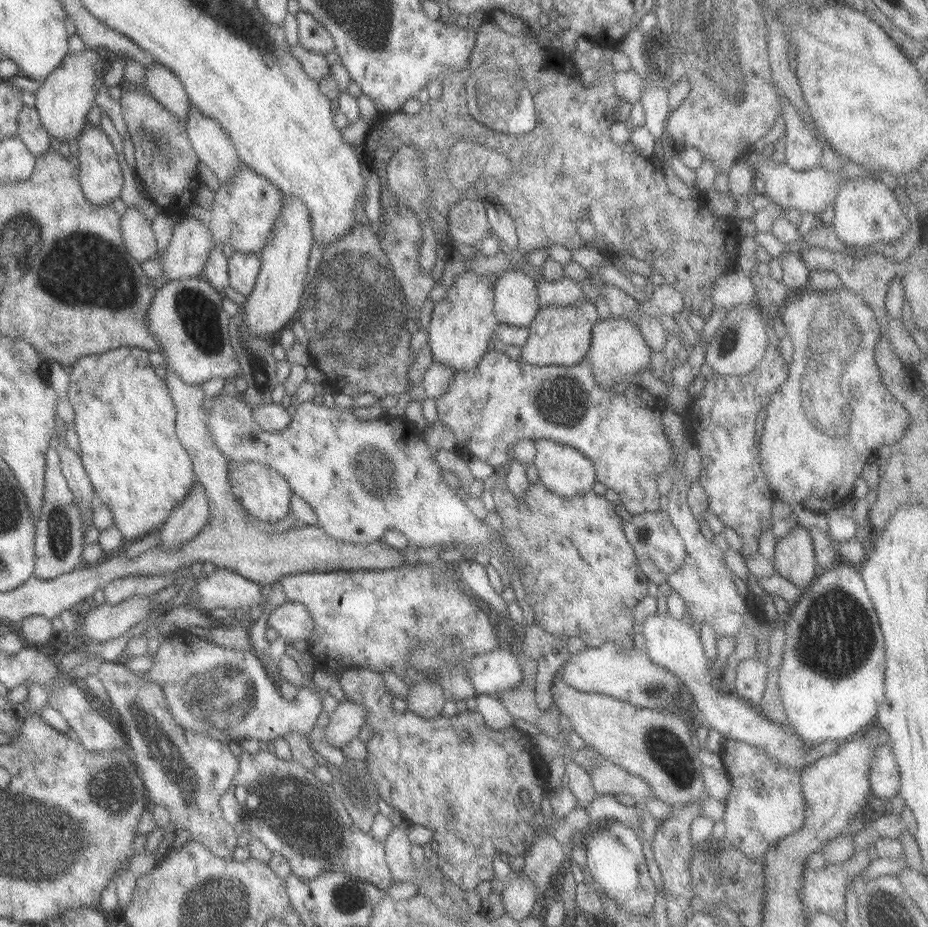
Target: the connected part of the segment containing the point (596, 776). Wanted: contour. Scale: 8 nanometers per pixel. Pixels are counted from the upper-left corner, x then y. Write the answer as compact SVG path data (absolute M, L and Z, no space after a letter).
M601 755L592 756L588 775L596 794L628 794L634 798L636 807L643 807L645 799L653 798L642 778L625 772Z

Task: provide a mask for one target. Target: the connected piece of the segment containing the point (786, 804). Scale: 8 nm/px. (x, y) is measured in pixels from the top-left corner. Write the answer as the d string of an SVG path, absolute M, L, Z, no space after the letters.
M725 739L719 748L729 790L724 800L722 842L730 844L747 860L760 860L769 847L797 832L804 819L804 800L799 772L769 758L762 748Z

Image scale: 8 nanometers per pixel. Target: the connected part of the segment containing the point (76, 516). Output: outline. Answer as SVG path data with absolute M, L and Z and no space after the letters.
M53 449L45 451L44 487L40 513L34 524L34 567L32 575L39 580L51 580L60 574L67 574L81 564L84 545L80 512L73 495L60 472L59 460Z

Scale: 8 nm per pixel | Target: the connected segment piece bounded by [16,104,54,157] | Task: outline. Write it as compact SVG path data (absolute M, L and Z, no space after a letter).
M21 105L16 116L16 137L22 145L33 155L44 153L54 147L52 138L40 125L36 110L28 105Z

